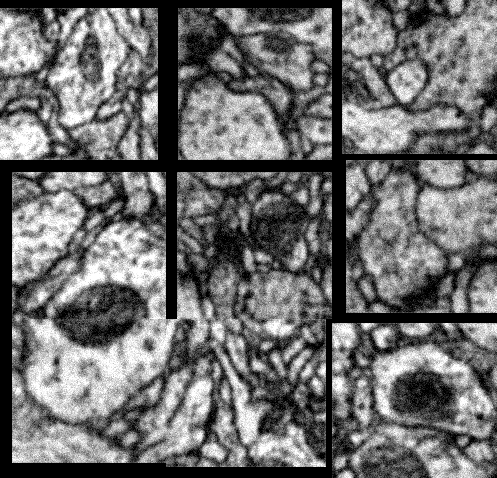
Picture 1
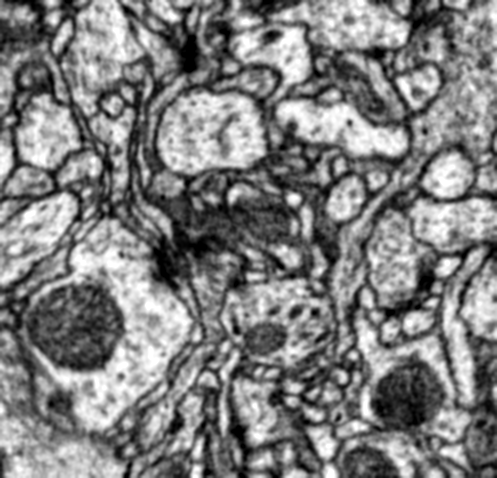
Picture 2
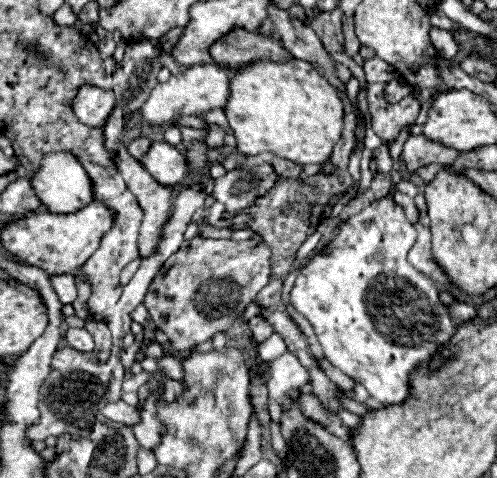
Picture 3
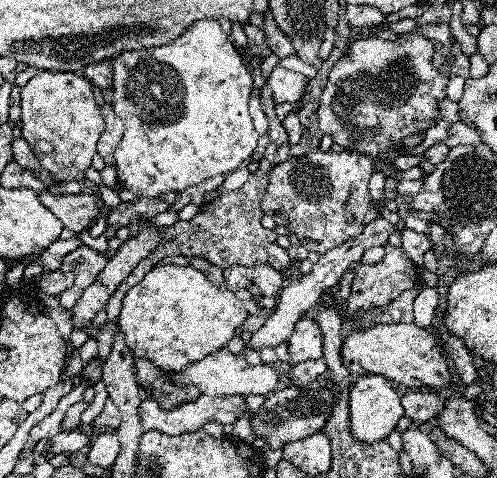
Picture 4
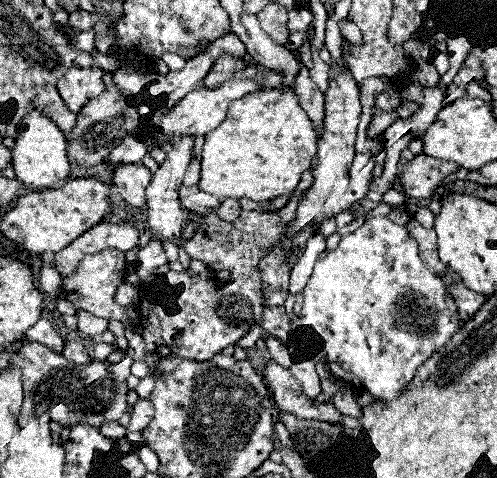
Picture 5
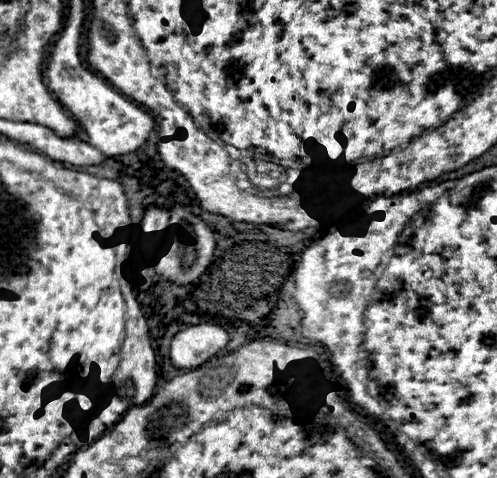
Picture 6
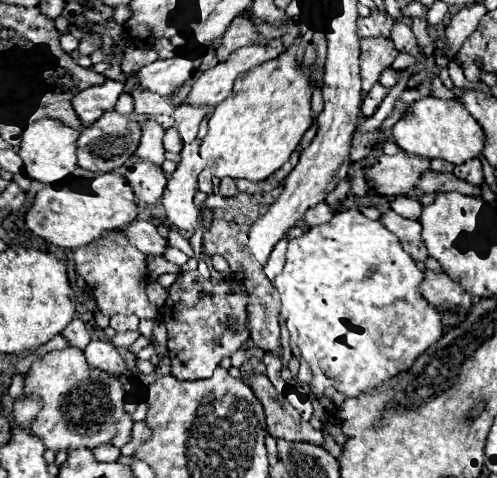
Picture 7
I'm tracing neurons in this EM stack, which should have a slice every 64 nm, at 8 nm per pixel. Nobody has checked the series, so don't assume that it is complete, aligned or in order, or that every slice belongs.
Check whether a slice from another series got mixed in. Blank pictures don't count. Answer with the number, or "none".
6

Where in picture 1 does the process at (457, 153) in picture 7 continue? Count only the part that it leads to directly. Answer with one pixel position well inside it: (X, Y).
(13, 143)

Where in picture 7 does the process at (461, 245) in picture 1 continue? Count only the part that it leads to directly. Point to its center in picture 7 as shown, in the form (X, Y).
(66, 215)

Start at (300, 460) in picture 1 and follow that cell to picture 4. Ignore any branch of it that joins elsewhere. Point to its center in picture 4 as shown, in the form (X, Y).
(450, 58)

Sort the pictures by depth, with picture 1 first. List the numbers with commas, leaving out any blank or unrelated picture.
1, 2, 3, 4, 5, 7

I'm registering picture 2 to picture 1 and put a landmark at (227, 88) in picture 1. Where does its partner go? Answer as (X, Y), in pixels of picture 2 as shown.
(211, 90)

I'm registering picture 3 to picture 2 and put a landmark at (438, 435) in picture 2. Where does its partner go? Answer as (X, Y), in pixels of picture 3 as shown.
(49, 433)

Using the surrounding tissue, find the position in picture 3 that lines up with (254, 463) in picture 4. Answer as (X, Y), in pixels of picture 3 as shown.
(131, 25)

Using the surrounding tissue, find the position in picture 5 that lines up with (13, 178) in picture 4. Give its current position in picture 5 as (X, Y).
(496, 168)

